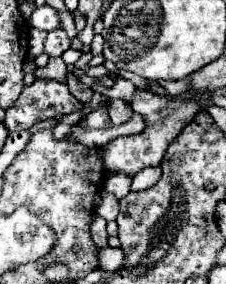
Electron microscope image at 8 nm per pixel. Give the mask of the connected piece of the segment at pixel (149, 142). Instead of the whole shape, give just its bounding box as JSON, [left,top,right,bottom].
[102,91,204,177]

